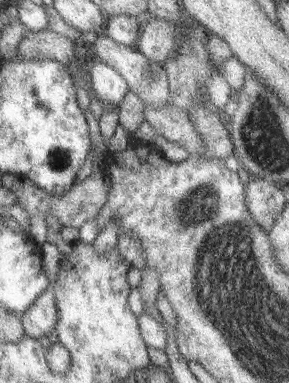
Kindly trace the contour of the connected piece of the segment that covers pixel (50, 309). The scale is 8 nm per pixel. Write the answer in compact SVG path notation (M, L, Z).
M48 285L32 306L20 316L25 337L39 339L55 332L58 309L54 304L53 286Z

